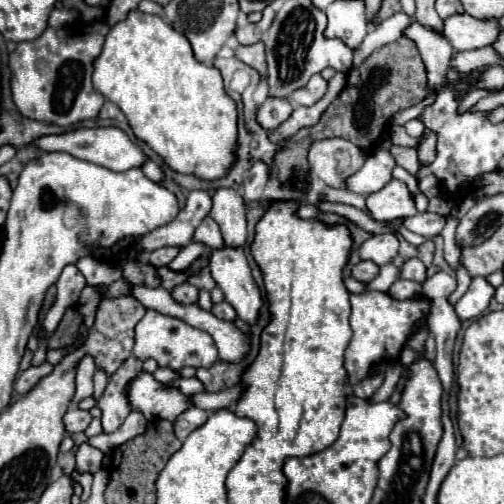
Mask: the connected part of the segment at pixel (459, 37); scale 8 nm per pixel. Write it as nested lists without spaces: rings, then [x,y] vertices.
[[[460,12],[444,20],[442,32],[454,50],[474,50],[474,48],[490,46],[496,40],[498,22],[496,20],[490,20],[490,22],[476,20],[468,16],[468,12]]]

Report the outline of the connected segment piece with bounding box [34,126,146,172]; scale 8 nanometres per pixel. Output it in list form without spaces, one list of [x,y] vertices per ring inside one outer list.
[[[108,126],[108,128],[80,128],[80,130],[72,130],[72,132],[64,132],[64,134],[48,134],[48,136],[40,136],[40,140],[36,140],[34,146],[42,152],[68,152],[76,158],[106,166],[114,172],[124,172],[124,170],[130,170],[130,168],[138,168],[146,162],[146,156],[142,154],[142,150],[120,128],[114,128],[114,126]]]

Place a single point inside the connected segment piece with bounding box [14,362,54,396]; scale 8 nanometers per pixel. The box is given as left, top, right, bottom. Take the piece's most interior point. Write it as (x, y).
(28, 378)

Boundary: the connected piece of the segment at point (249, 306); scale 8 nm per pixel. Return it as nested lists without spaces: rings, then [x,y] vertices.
[[[222,246],[208,252],[208,268],[214,282],[222,288],[226,302],[234,306],[236,314],[244,322],[256,322],[262,306],[262,296],[242,248]]]

